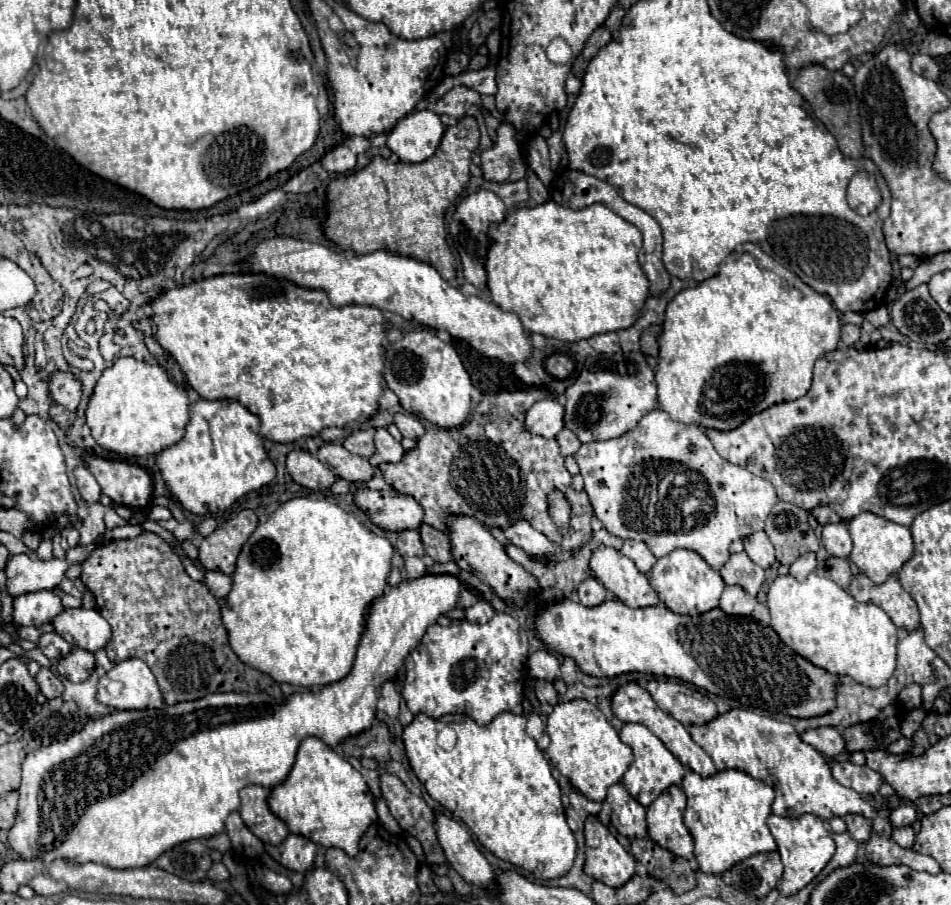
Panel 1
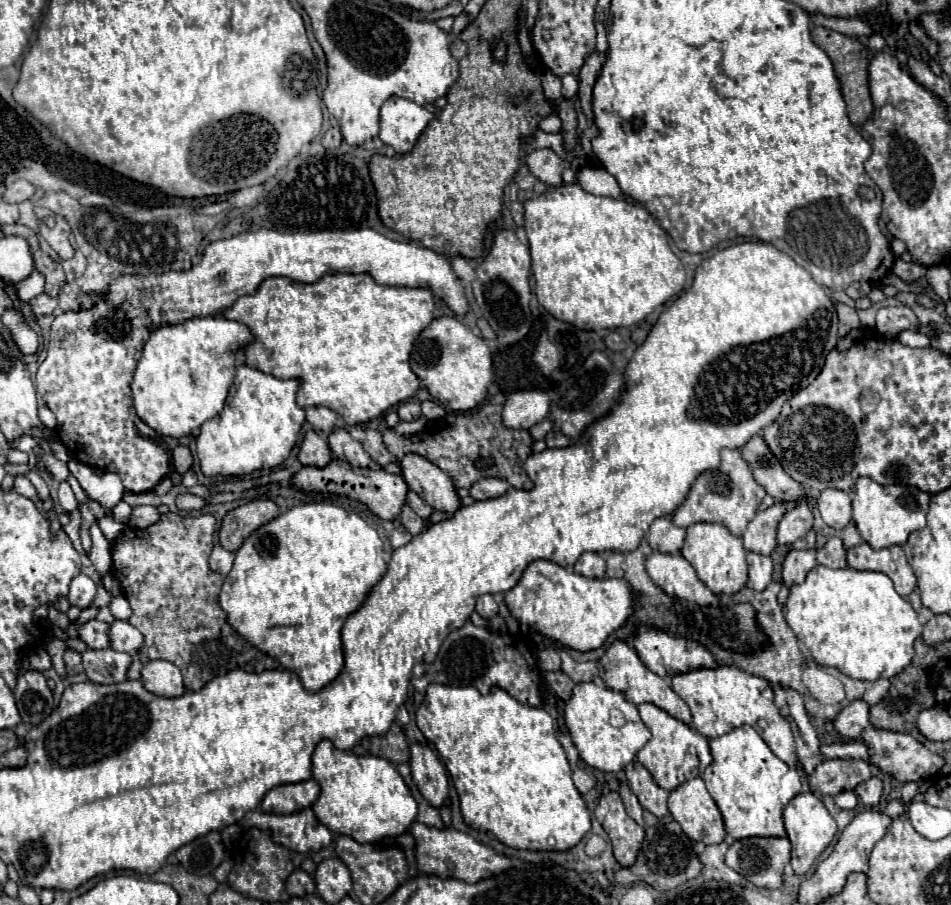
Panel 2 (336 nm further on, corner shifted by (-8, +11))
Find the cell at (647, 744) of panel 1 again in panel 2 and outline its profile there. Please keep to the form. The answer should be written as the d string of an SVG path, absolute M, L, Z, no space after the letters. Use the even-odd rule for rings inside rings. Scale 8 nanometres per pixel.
M640 704L638 712L640 712L640 718L646 724L646 728L652 732L652 738L648 740L648 744L638 752L638 762L644 764L644 768L648 768L648 772L652 772L652 778L656 780L656 784L660 784L660 788L670 792L676 786L680 786L682 782L698 776L700 760L702 760L702 770L712 762L708 738L694 732L692 728L688 728L680 720L672 718L670 714L666 714L664 710L660 710L654 704Z

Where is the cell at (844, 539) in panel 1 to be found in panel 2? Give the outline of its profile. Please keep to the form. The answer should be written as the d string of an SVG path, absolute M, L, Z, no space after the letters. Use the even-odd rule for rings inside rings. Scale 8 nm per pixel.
M824 490L818 498L818 510L834 530L842 530L852 522L852 498L842 490Z

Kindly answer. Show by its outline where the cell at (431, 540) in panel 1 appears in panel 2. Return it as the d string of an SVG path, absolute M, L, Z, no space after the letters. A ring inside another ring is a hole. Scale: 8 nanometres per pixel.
M408 492L408 496L406 496L406 502L410 504L410 508L422 518L422 520L428 520L430 518L430 514L432 514L432 508L416 494L416 492Z

